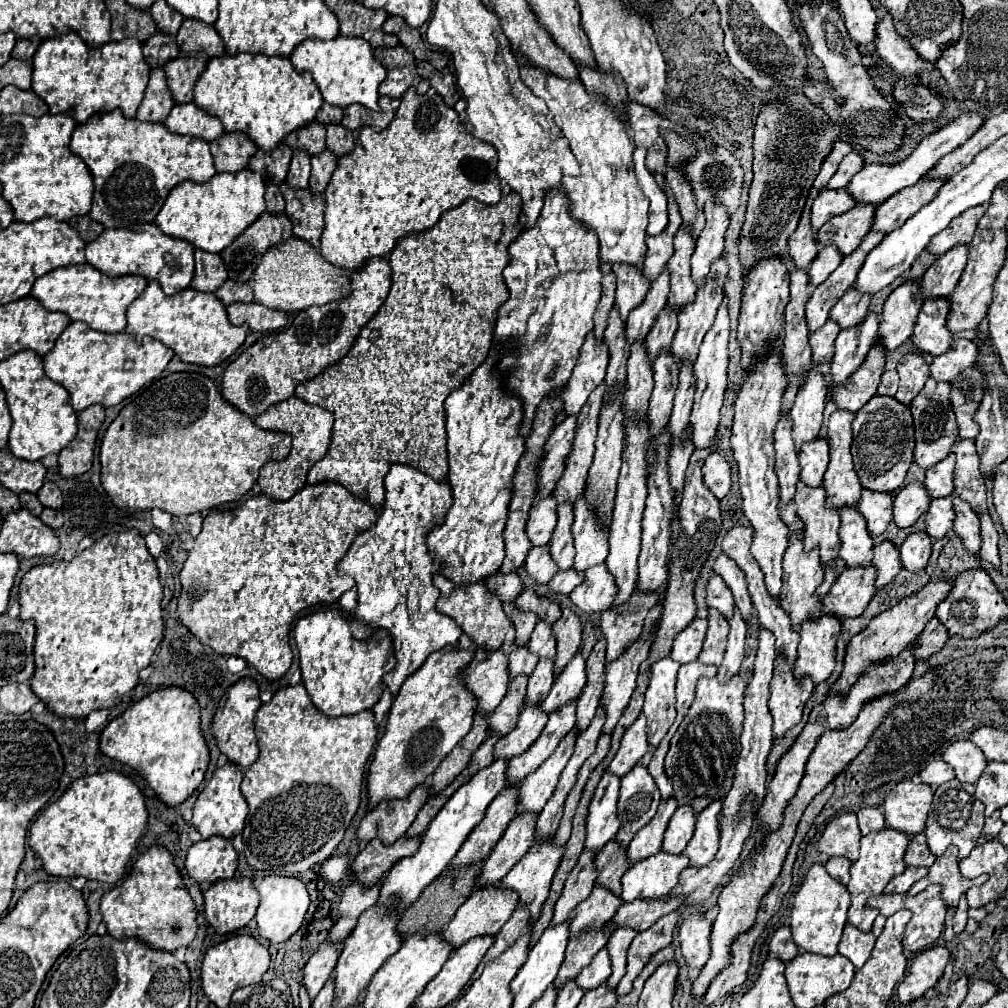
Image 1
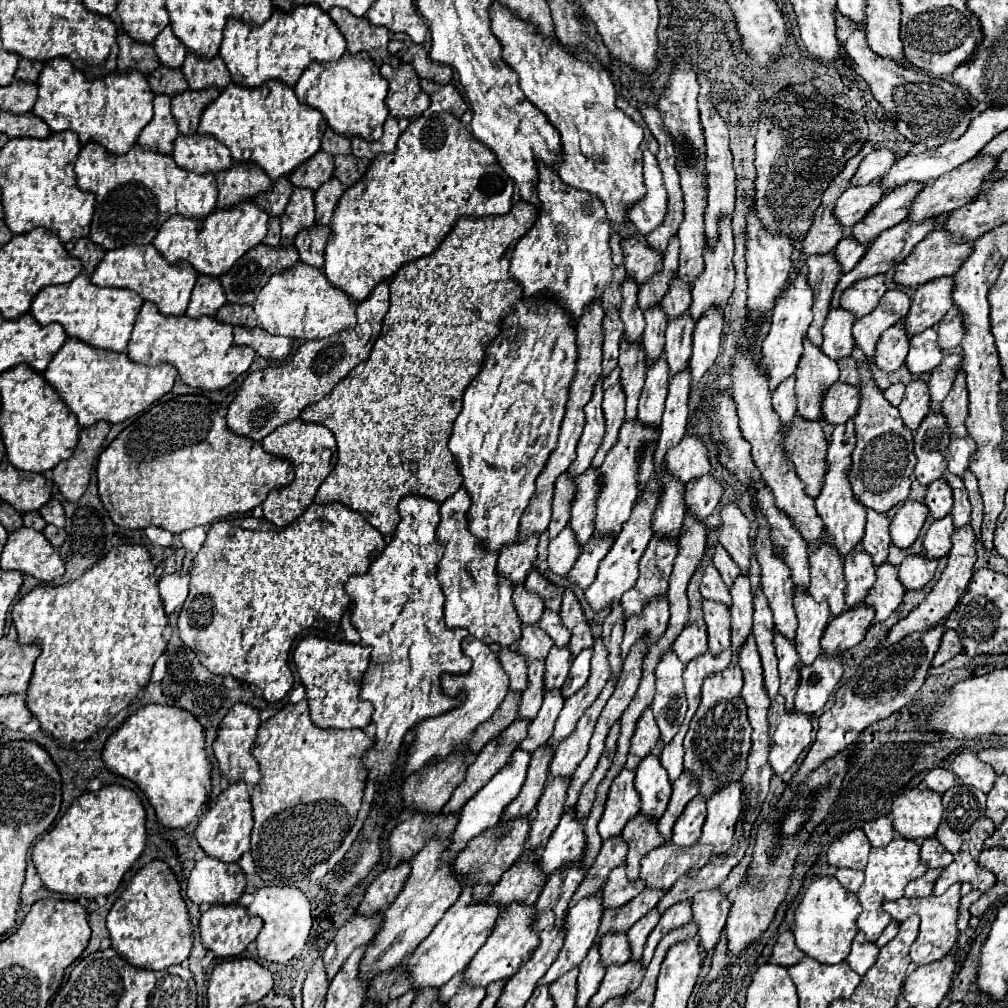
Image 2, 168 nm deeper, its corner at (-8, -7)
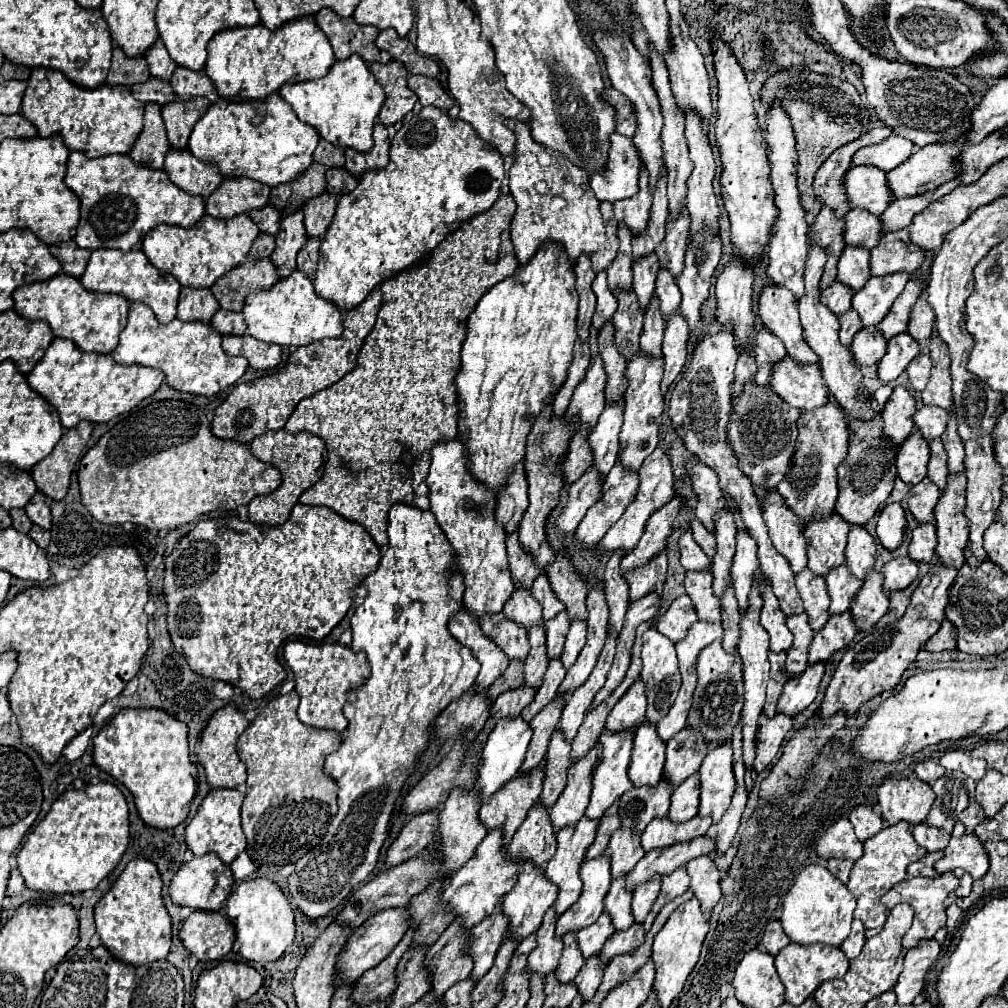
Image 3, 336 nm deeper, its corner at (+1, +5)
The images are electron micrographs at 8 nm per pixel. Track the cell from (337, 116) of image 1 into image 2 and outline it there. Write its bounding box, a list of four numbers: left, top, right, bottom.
[322,127,350,155]

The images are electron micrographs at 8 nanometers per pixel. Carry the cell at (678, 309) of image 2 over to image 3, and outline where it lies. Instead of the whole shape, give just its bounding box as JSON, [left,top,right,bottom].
[655,203,691,277]

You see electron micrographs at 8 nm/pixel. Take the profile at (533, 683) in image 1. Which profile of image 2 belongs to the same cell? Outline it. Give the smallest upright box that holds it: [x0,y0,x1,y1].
[544,647,570,691]

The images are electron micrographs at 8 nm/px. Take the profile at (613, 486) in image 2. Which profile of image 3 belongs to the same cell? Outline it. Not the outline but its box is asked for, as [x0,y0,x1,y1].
[621,351,663,469]

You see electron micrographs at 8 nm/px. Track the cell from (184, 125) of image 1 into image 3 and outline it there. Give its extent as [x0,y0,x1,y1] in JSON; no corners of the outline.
[165,149,223,201]

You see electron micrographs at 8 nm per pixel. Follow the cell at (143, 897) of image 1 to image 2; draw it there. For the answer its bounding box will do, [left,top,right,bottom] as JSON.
[106,859,192,969]

